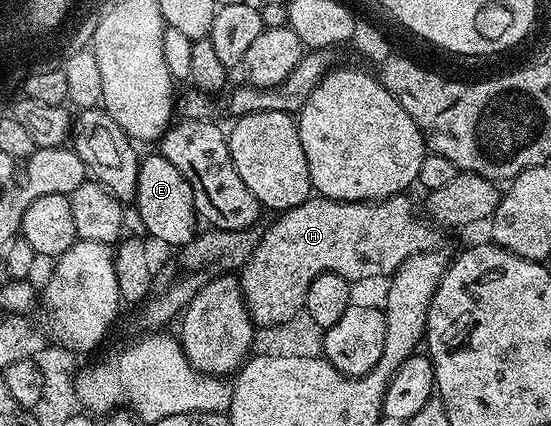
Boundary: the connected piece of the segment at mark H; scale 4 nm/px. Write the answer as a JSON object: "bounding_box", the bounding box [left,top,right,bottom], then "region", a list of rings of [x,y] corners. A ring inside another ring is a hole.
{"bounding_box":[238,193,440,327],"region":[[[398,193],[395,197],[384,197],[381,201],[334,201],[328,197],[312,195],[308,197],[305,203],[301,203],[292,209],[284,209],[278,214],[279,217],[267,230],[261,233],[258,238],[258,245],[255,246],[251,257],[242,265],[241,272],[238,274],[239,286],[243,289],[243,299],[246,304],[249,315],[256,326],[266,327],[271,325],[283,324],[294,316],[302,314],[307,304],[307,296],[309,295],[309,283],[313,283],[313,279],[317,279],[317,275],[325,275],[332,273],[333,275],[341,275],[346,281],[358,283],[358,281],[371,281],[374,277],[390,278],[401,267],[401,263],[405,263],[405,259],[409,259],[418,253],[430,253],[436,248],[440,230],[422,212],[415,210],[415,205],[410,201],[407,193]]]}

